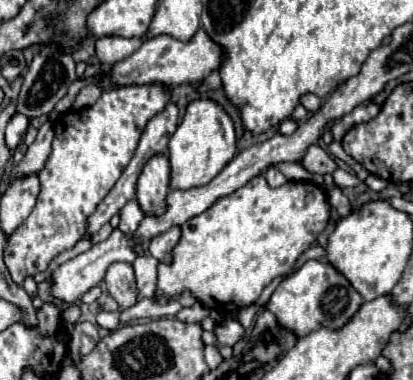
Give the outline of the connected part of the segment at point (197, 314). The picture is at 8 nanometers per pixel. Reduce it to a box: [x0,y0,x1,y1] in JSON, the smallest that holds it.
[177,301,209,323]

